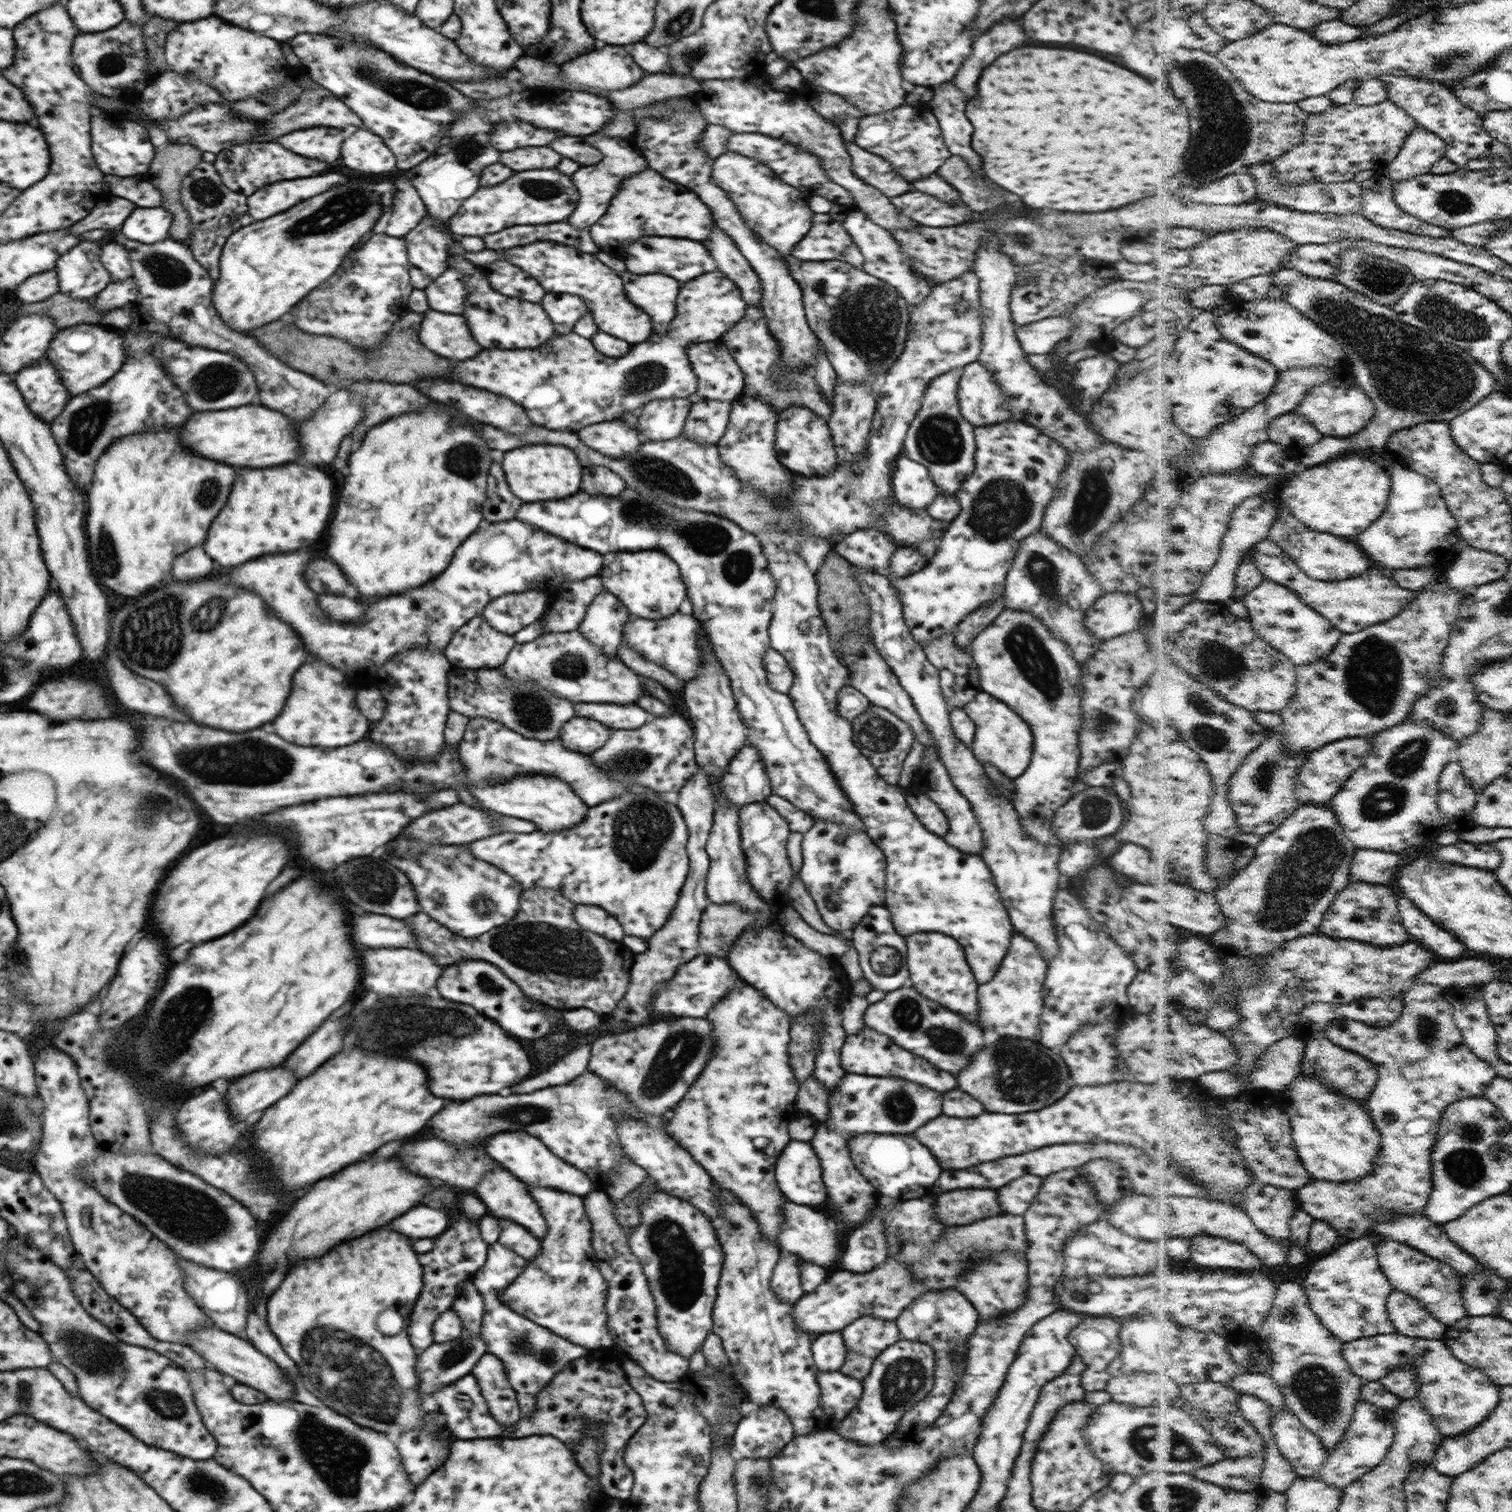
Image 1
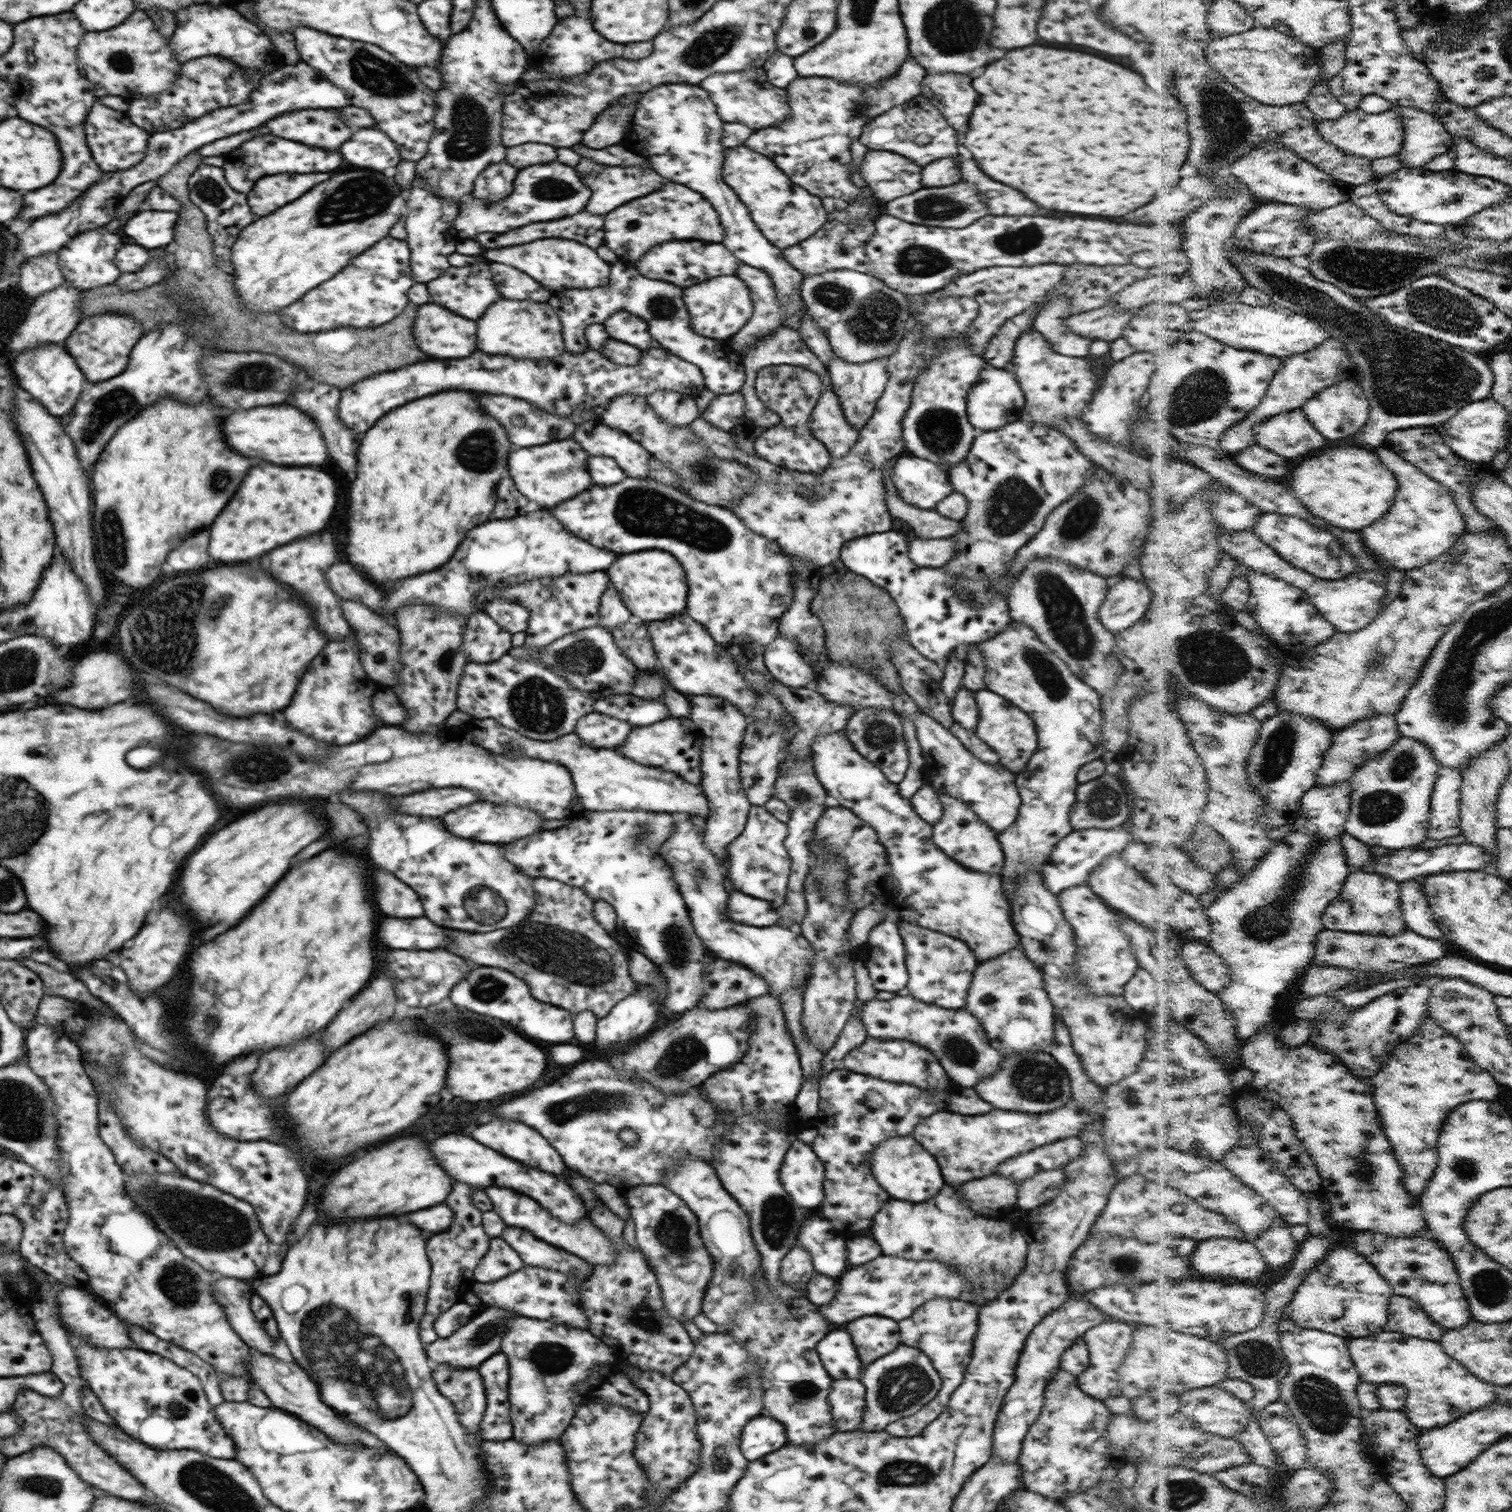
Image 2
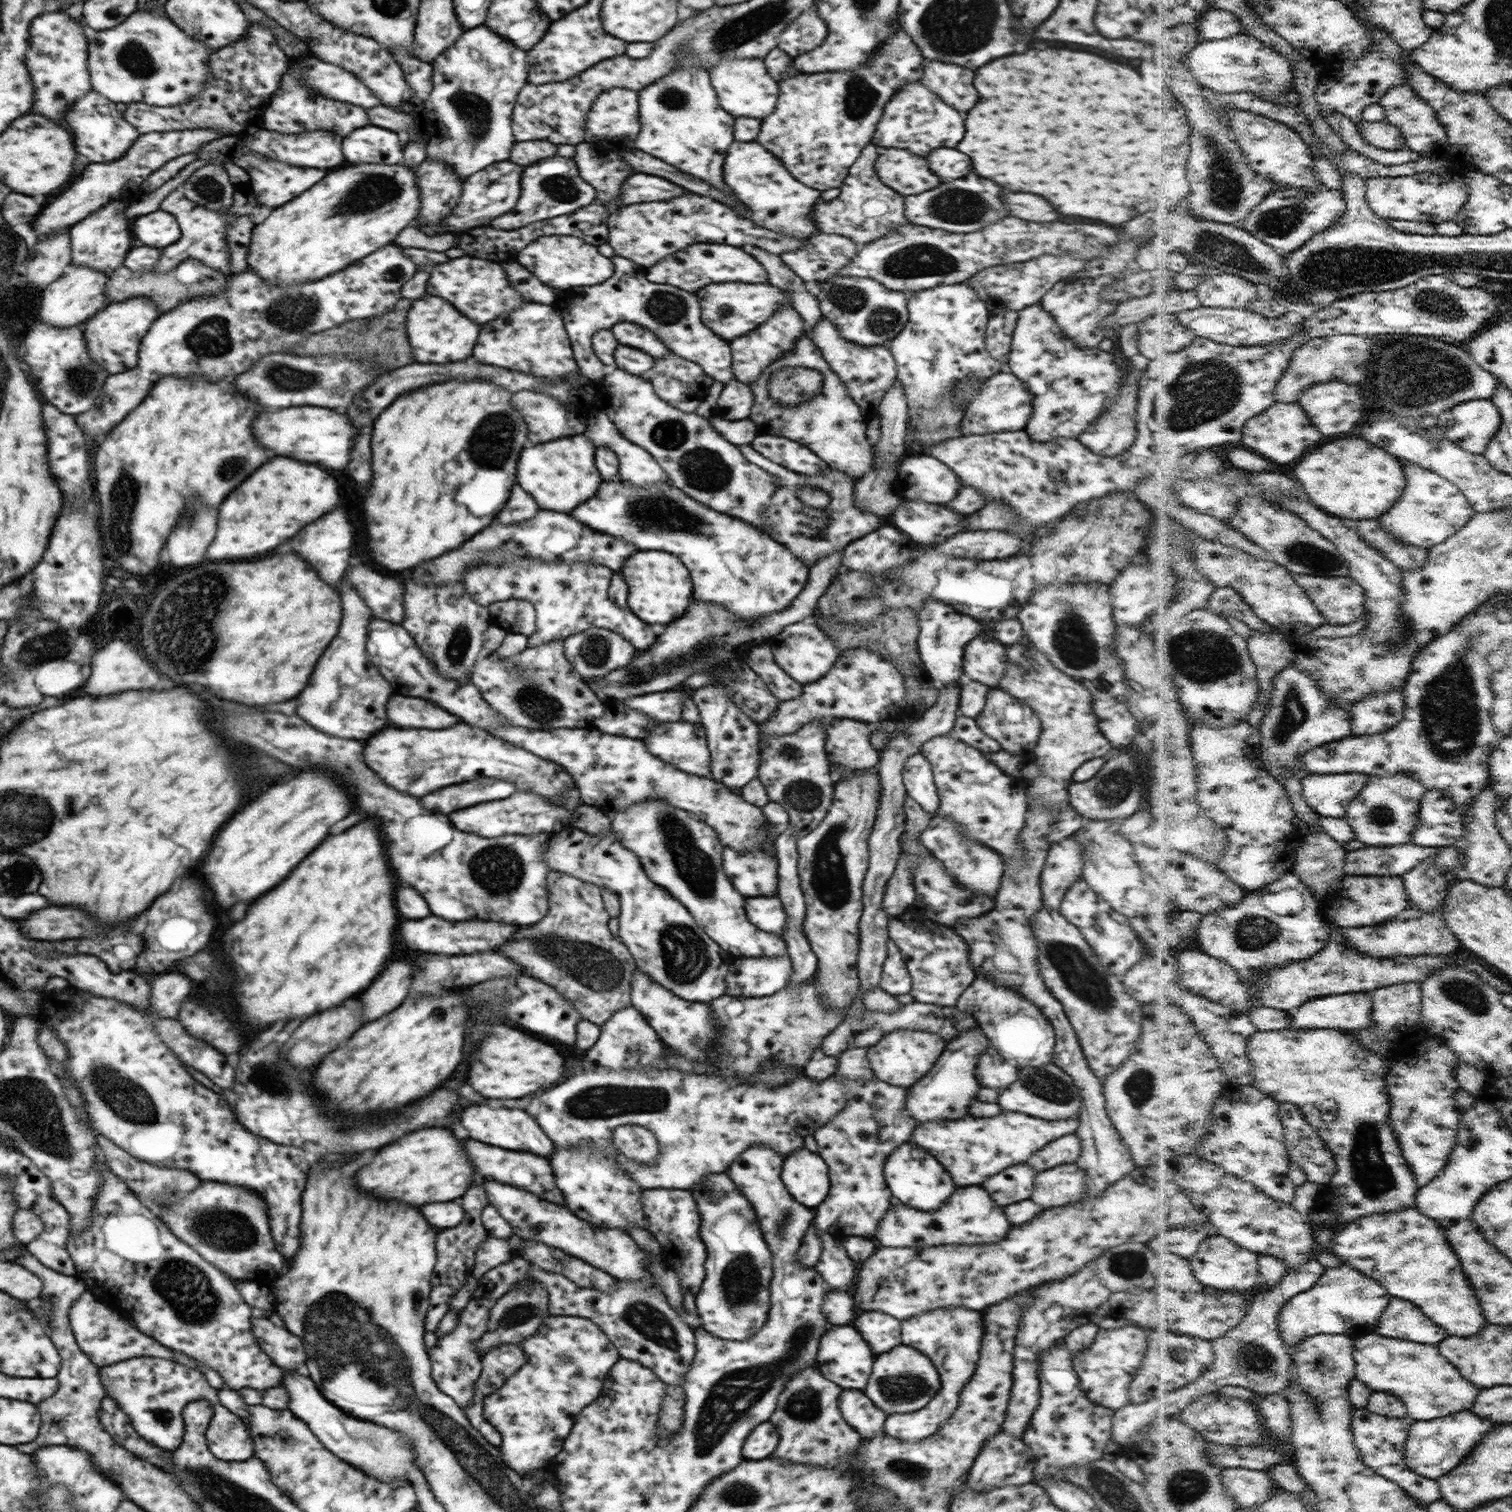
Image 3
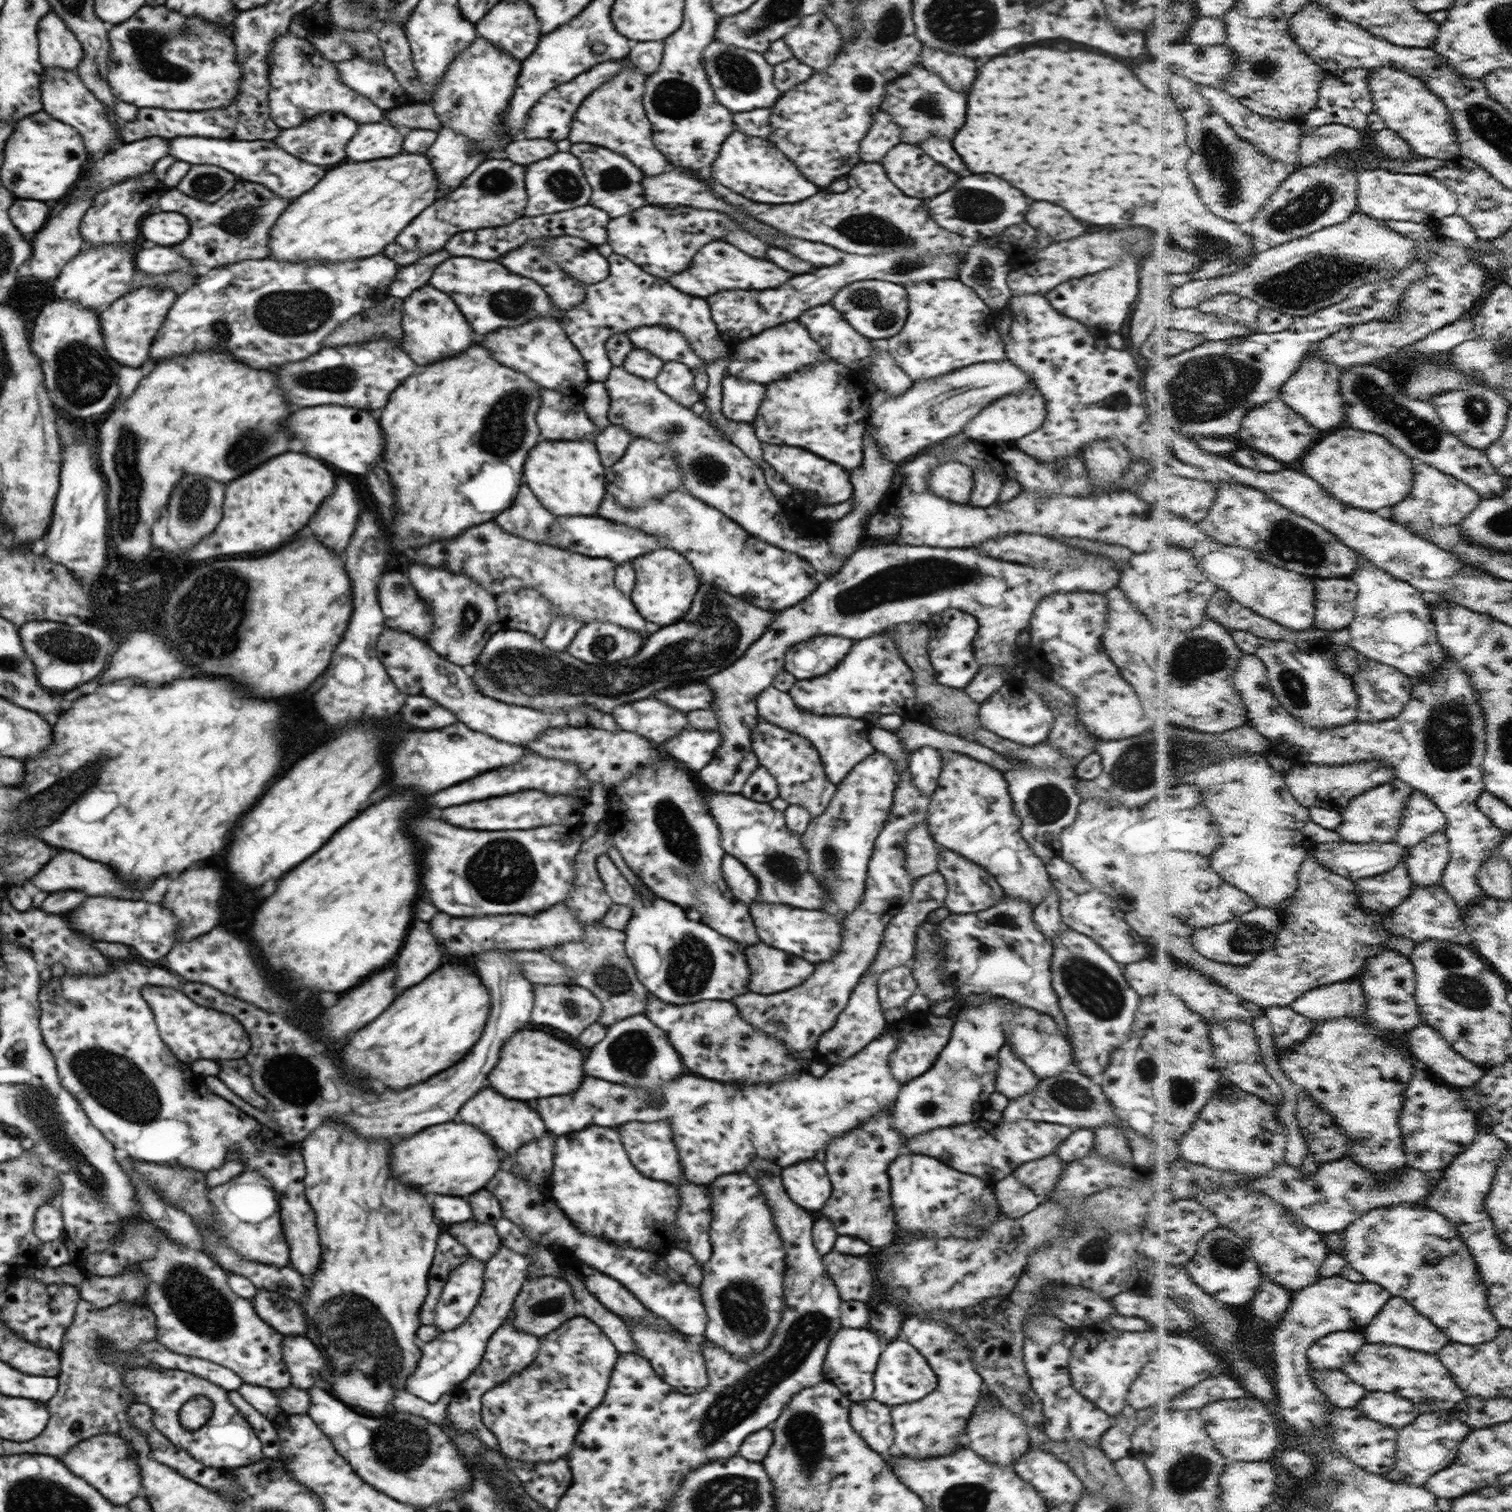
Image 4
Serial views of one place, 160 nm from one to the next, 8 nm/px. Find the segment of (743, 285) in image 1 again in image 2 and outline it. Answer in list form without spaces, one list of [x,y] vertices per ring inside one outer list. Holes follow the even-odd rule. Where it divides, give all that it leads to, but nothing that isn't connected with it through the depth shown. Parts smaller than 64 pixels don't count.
[[[740,264],[735,275],[746,283],[751,292],[753,312],[750,320],[730,338],[733,349],[743,356],[756,341],[773,333],[786,322],[785,312],[777,299],[774,283],[767,272]]]

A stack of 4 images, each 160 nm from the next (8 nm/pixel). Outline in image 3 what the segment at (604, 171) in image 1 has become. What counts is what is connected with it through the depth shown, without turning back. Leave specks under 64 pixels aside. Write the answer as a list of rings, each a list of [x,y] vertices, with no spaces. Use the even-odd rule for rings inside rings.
[[[632,174],[628,182],[620,190],[621,204],[636,204],[643,202],[660,202],[670,200],[674,196],[682,196],[686,190],[650,174]]]

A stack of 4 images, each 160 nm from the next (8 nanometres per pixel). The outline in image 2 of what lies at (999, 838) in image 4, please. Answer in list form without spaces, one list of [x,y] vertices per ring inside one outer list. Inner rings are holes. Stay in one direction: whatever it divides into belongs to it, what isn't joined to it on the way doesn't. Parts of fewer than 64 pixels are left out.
[[[890,691],[889,695],[893,698],[891,701],[894,712],[899,716],[909,718],[915,724],[916,739],[925,760],[927,783],[940,794],[968,803],[980,820],[996,834],[1004,832],[1014,824],[1021,803],[1015,783],[1016,774],[1004,768],[999,762],[988,764],[976,758],[971,750],[964,747],[964,744],[949,732],[949,729],[924,714],[907,693],[898,694],[897,691]]]

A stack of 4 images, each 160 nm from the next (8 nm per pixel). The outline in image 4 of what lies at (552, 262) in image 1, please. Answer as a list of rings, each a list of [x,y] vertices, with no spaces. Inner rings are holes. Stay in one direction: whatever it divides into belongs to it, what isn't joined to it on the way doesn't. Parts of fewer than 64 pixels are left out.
[[[560,236],[544,244],[548,256],[572,278],[588,285],[606,279],[610,273],[608,259],[582,238]],[[656,325],[626,332],[636,349],[647,350],[664,362],[682,362],[691,369],[703,370],[707,364],[694,354],[692,347],[678,330]]]

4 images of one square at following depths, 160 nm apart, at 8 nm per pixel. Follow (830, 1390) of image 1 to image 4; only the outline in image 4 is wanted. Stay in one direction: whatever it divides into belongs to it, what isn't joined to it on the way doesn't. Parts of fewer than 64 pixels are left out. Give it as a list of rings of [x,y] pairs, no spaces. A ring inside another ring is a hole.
[[[868,1399],[850,1405],[849,1421],[852,1428],[877,1453],[886,1456],[894,1450],[895,1432],[892,1426],[891,1407]]]

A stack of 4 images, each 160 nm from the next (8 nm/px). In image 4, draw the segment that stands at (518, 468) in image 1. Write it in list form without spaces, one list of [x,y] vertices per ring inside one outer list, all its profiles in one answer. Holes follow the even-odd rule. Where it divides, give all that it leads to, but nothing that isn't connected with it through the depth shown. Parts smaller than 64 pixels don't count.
[[[591,381],[578,399],[591,421],[595,422],[597,430],[602,431],[610,424],[607,417],[610,396],[603,382]],[[594,441],[540,442],[536,444],[524,464],[524,480],[536,498],[556,517],[590,516],[608,494],[605,489],[605,468],[596,452]]]

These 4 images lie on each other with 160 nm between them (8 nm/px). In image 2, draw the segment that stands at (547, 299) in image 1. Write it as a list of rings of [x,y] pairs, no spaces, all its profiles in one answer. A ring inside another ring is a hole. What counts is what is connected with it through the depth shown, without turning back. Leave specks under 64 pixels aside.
[[[619,260],[611,265],[610,282],[606,286],[560,290],[552,294],[547,303],[559,316],[565,348],[572,354],[583,353],[588,348],[585,337],[588,325],[603,324],[614,312],[626,311],[647,322],[655,345],[664,347],[668,352],[700,368],[706,389],[715,392],[717,396],[739,392],[745,383],[742,356],[733,349],[729,339],[708,338],[691,329],[690,315],[682,300],[682,290],[683,288],[670,282],[646,278],[632,262]]]

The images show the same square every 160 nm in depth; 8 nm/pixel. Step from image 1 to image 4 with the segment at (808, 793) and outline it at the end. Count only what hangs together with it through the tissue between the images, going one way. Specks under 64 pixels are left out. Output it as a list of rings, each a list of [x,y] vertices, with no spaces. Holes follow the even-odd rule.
[[[685,490],[666,493],[663,497],[652,499],[635,509],[623,507],[616,502],[614,497],[606,494],[600,508],[596,511],[596,516],[602,516],[602,518],[607,518],[618,524],[627,524],[650,536],[665,540],[666,546],[684,554],[684,558],[692,564],[692,568],[698,570],[700,582],[708,582],[708,584],[716,586],[718,590],[743,598],[761,610],[780,612],[795,606],[796,603],[807,598],[820,584],[821,578],[810,562],[793,552],[782,550],[780,547],[752,536],[741,524],[734,522],[712,506],[707,506],[705,502],[694,498]]]

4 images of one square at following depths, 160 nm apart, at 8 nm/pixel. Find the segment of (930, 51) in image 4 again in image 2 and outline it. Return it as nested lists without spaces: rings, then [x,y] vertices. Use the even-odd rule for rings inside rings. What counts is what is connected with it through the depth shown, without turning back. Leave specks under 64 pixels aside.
[[[927,74],[921,86],[925,96],[944,114],[946,122],[964,134],[968,130],[968,118],[978,102],[972,78],[964,74]]]

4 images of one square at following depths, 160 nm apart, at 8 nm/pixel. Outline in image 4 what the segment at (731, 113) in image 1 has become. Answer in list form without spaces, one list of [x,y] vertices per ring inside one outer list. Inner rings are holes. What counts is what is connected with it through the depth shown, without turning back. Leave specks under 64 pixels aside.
[[[714,40],[703,50],[703,65],[717,102],[730,112],[741,113],[768,108],[773,106],[781,95],[773,83],[773,66],[766,62],[763,53]]]

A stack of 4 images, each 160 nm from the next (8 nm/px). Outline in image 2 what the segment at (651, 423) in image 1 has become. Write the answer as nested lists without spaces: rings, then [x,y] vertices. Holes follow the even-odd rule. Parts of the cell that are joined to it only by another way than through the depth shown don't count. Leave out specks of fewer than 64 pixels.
[[[657,390],[647,397],[652,410],[671,426],[686,426],[699,417],[695,396],[673,390]]]

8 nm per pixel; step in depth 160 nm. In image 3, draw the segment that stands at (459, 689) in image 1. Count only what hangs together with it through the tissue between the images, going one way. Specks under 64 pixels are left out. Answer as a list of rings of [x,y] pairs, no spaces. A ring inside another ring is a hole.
[[[564,638],[523,650],[510,660],[488,656],[476,664],[468,681],[480,690],[481,697],[512,726],[530,730],[556,728],[586,729],[604,714],[606,706],[599,696],[575,674],[563,653]]]

